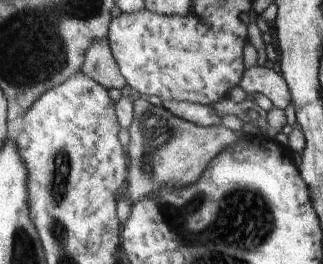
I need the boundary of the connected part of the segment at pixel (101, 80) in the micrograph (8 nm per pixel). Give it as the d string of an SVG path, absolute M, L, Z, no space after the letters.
M96 40L92 46L87 48L84 62L80 71L84 72L88 78L92 78L94 82L98 82L100 86L104 86L106 90L121 90L126 86L120 69L112 52L108 46L108 40Z

